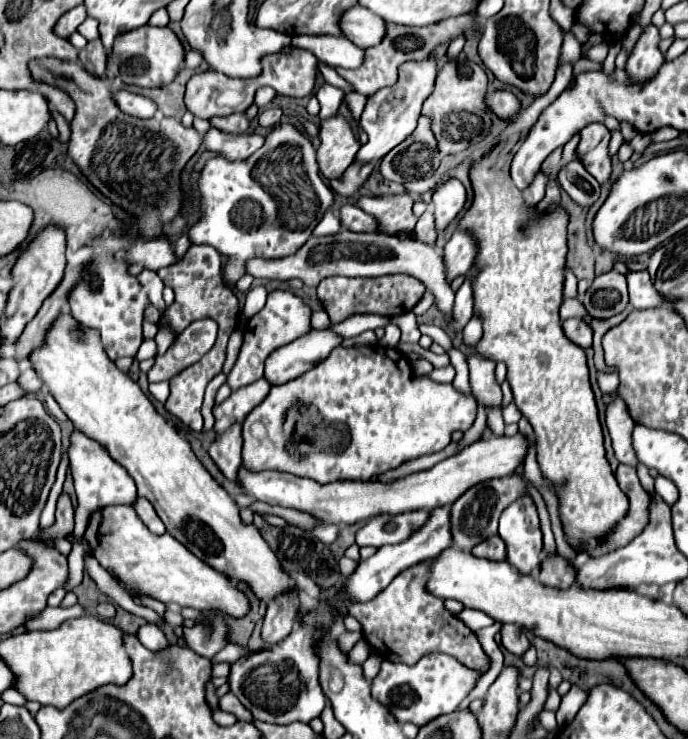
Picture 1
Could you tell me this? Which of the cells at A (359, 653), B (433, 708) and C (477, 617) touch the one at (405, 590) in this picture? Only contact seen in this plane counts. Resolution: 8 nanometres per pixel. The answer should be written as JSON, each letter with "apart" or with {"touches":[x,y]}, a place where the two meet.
{"A":{"touches":[366,641]},"B":{"touches":[436,651]},"C":{"touches":[459,618]}}

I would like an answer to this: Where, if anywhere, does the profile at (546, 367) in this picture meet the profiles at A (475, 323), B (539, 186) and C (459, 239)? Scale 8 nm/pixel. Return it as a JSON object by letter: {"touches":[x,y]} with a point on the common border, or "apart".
{"A":{"touches":[482,327]},"B":{"touches":[524,200]},"C":{"touches":[476,241]}}

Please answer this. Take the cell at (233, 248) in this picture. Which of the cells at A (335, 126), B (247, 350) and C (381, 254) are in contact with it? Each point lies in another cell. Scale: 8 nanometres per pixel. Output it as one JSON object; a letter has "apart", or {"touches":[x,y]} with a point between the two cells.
{"A":{"touches":[318,166]},"B":"apart","C":{"touches":[275,258]}}

